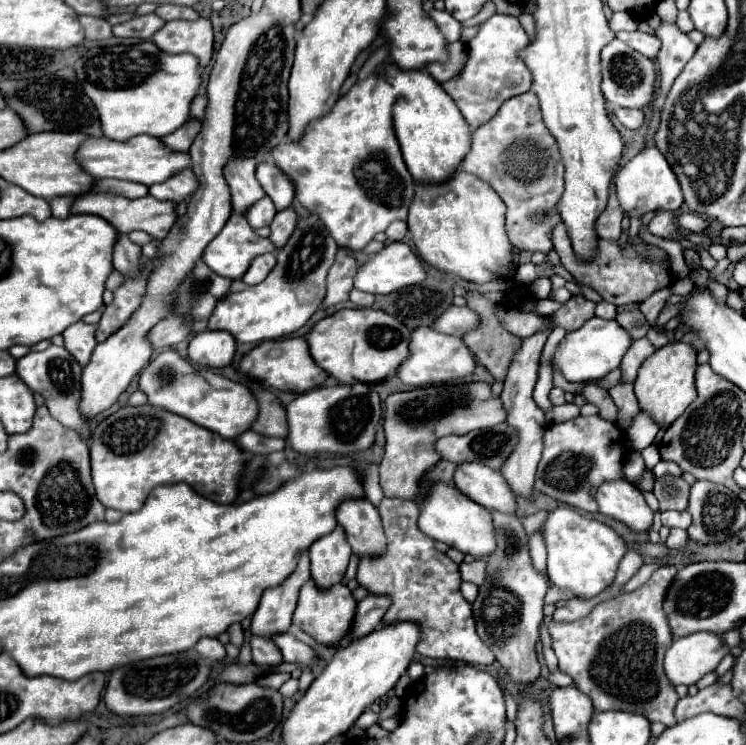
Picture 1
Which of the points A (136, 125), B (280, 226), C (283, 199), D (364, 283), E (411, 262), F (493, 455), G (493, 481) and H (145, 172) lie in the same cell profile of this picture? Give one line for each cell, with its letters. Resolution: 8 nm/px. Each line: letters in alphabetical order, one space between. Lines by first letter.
A
B
C
D E
F
G
H

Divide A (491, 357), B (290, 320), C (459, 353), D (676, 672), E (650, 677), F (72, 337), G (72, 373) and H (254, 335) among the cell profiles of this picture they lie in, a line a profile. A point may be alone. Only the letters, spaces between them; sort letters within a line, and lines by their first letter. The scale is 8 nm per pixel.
A
B H
C
D
E
F
G

